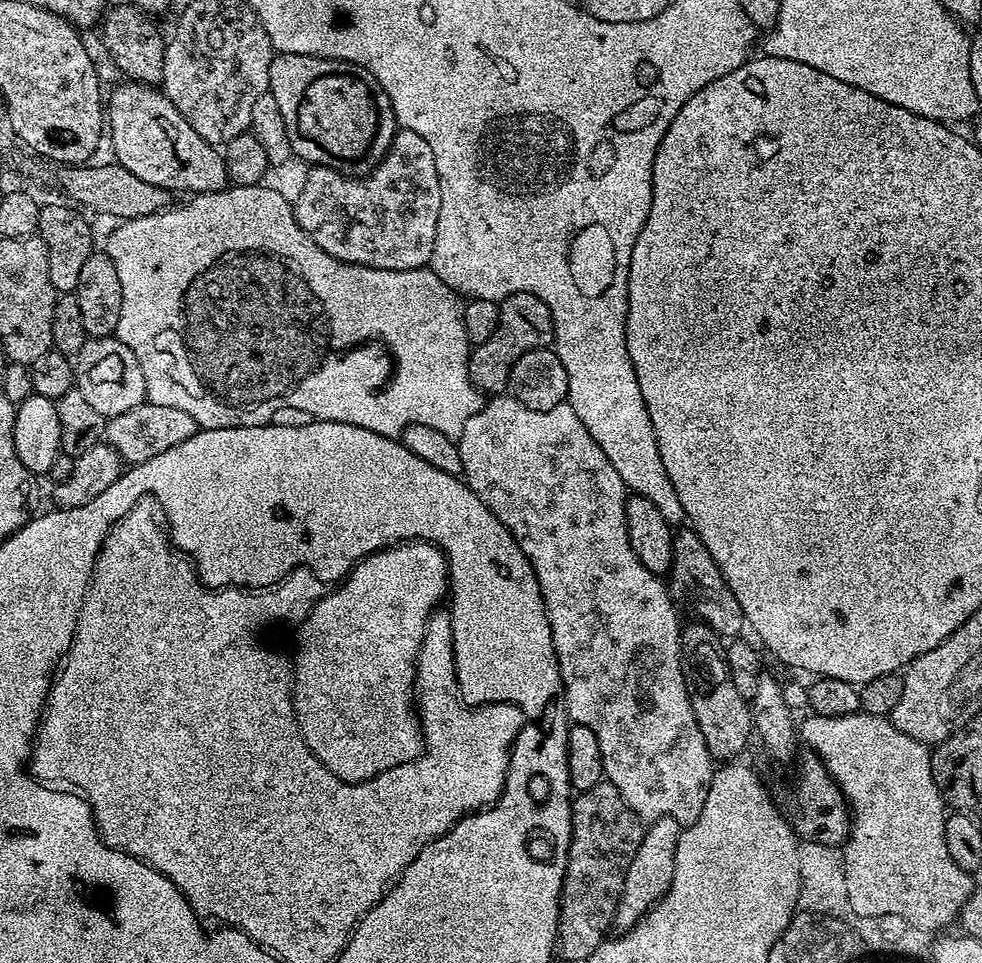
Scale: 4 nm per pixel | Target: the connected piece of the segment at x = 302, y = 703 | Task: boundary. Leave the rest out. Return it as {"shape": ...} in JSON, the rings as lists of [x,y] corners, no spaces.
{"shape":[[[401,542],[399,544],[385,546],[381,548],[379,552],[371,552],[369,556],[365,556],[364,559],[361,560],[360,563],[357,564],[356,567],[344,577],[342,583],[339,586],[333,588],[336,589],[334,589],[333,592],[331,589],[331,591],[325,594],[325,596],[322,597],[321,600],[319,600],[319,602],[314,606],[314,610],[310,610],[310,614],[295,633],[295,636],[297,636],[296,656],[294,652],[294,663],[292,664],[292,705],[296,711],[296,721],[300,727],[302,738],[306,744],[310,746],[311,752],[318,758],[320,762],[322,762],[324,766],[326,766],[327,769],[330,770],[331,773],[334,774],[335,777],[342,778],[342,780],[346,781],[347,784],[360,784],[362,781],[372,780],[378,774],[384,773],[388,769],[393,769],[394,766],[406,765],[409,762],[416,760],[417,757],[423,755],[426,750],[426,732],[420,723],[420,718],[418,715],[418,697],[416,694],[416,659],[420,653],[422,638],[426,634],[428,620],[432,617],[432,613],[441,607],[440,599],[443,598],[444,592],[446,596],[446,593],[450,588],[450,581],[448,578],[448,560],[446,557],[444,557],[443,552],[441,552],[440,549],[434,544],[427,542]]]}

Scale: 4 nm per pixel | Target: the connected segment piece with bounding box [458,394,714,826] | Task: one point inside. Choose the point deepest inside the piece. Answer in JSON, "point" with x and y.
{"point":[617,638]}

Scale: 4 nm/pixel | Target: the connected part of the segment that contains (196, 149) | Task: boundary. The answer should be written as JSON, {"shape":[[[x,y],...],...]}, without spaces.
{"shape":[[[120,82],[112,92],[112,97],[106,100],[106,132],[112,135],[112,152],[115,163],[130,170],[143,182],[151,186],[164,188],[171,194],[199,194],[202,192],[223,192],[229,187],[228,171],[221,149],[210,141],[204,141],[194,127],[175,108],[170,98],[164,95],[159,87],[151,84],[135,82]]]}

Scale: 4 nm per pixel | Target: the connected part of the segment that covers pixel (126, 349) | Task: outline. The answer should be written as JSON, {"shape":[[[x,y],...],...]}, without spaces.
{"shape":[[[115,335],[93,336],[85,342],[82,350],[74,357],[76,382],[74,387],[82,390],[86,402],[98,410],[105,418],[125,414],[146,400],[146,378],[142,374],[142,366],[138,366],[138,358],[130,346],[117,340]]]}

